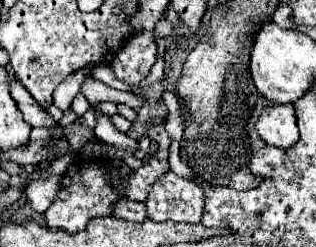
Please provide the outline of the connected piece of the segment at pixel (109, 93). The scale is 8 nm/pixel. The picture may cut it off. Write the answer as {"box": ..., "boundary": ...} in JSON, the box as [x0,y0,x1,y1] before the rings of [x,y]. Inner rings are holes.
{"box":[81,69,143,109],"boundary":[[[83,69],[85,71],[85,79],[83,79],[83,85],[81,85],[81,93],[87,97],[87,101],[91,105],[97,105],[101,101],[113,101],[113,103],[125,103],[129,105],[131,109],[135,107],[141,107],[143,105],[143,99],[129,93],[129,91],[117,91],[113,87],[107,87],[103,85],[101,81],[97,81],[93,77],[93,69]]]}

